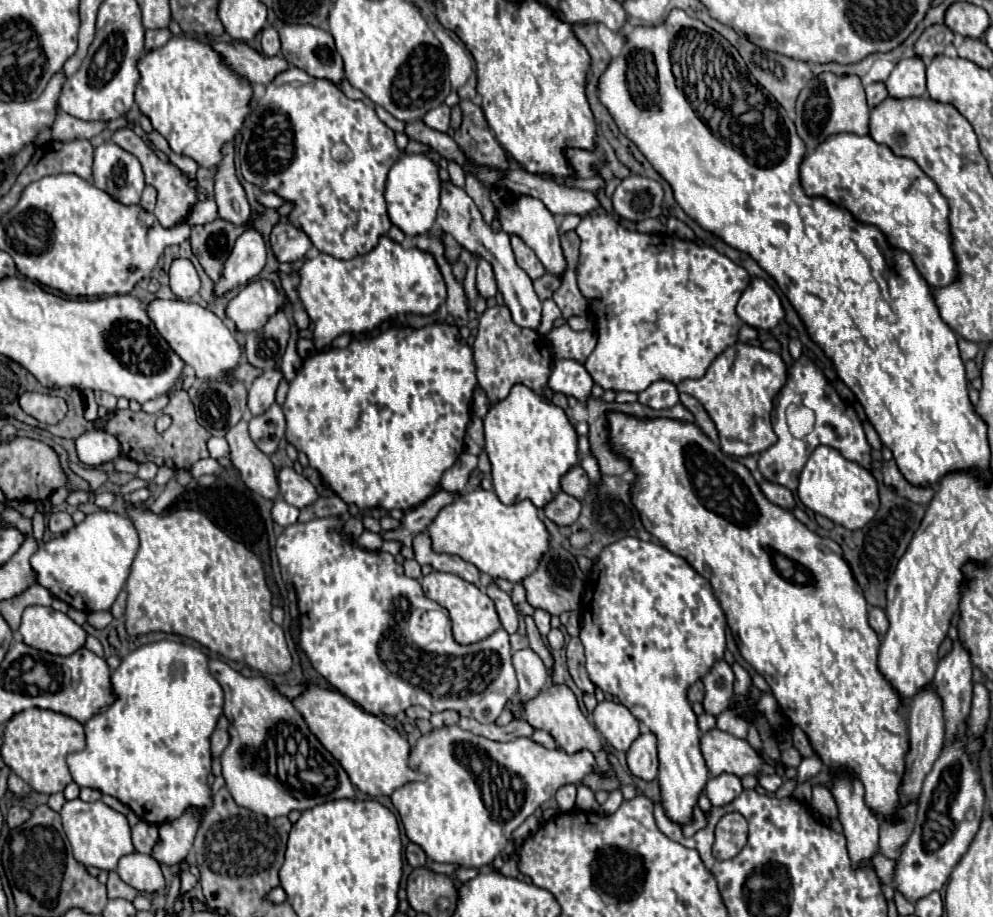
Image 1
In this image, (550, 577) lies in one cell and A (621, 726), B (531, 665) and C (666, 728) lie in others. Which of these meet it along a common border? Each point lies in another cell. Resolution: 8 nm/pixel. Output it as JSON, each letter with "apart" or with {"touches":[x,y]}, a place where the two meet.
{"A":"apart","B":"apart","C":{"touches":[582,593]}}

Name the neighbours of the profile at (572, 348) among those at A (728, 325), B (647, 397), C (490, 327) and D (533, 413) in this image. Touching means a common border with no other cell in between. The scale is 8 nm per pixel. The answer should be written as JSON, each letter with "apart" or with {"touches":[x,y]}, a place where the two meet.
{"A":{"touches":[595,345]},"B":"apart","C":{"touches":[549,346]},"D":"apart"}

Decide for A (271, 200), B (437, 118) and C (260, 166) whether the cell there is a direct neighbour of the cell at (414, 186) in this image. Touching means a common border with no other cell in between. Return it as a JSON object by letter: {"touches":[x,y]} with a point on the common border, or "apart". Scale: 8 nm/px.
{"A":"apart","B":"apart","C":{"touches":[384,188]}}

